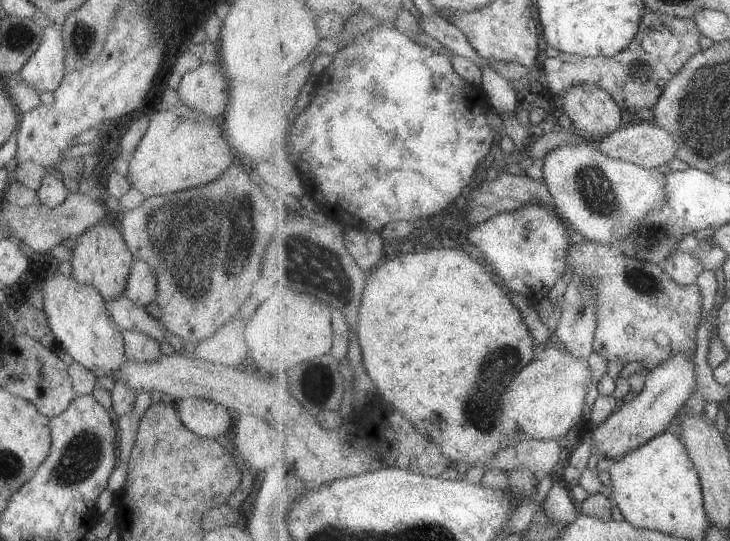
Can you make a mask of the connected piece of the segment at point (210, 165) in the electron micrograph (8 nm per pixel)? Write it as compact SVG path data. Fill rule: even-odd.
M183 103L151 114L147 130L128 161L127 182L145 197L181 192L221 178L237 154L227 144L219 120Z

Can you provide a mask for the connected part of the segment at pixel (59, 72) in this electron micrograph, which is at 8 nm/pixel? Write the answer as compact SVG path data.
M52 24L41 29L41 42L25 66L16 74L19 81L30 86L37 94L55 92L66 73L63 68L61 30Z

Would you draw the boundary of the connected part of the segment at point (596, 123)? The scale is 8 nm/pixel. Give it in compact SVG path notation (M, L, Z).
M590 84L573 88L562 97L562 107L573 124L594 140L613 134L623 126L623 110L610 92Z

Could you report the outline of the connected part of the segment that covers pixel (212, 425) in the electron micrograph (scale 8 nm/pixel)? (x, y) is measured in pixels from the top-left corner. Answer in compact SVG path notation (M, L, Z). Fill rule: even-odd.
M191 397L177 400L174 407L181 424L201 438L217 440L229 430L227 410L220 404Z

